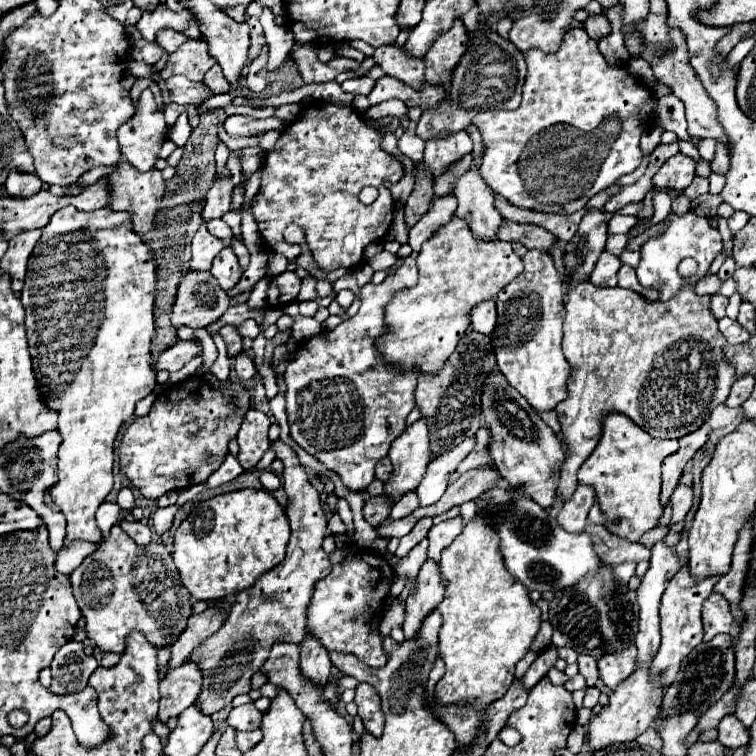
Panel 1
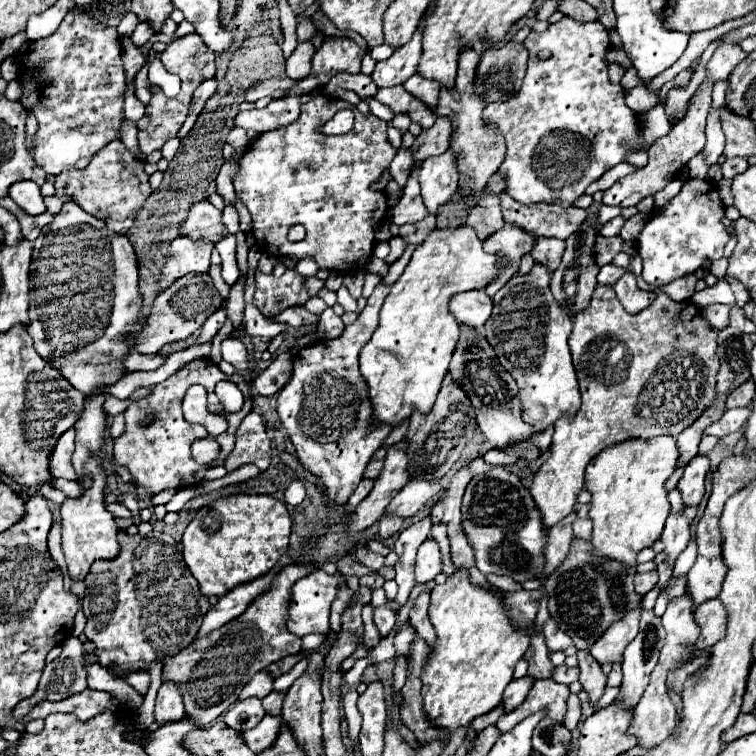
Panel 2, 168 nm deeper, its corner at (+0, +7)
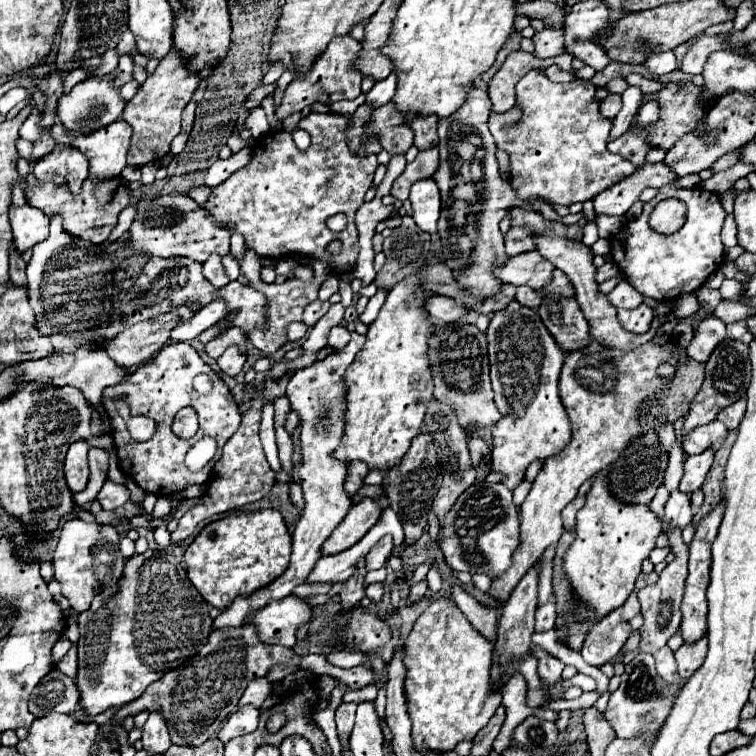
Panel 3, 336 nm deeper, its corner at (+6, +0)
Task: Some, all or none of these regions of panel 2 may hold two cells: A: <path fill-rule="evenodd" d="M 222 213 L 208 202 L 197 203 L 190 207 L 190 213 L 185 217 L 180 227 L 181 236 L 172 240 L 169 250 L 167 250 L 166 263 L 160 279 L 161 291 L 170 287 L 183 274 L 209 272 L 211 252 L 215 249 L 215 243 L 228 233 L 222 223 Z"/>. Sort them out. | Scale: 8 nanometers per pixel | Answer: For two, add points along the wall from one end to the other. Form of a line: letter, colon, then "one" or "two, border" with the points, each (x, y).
A: two, border (181, 235), (183, 234), (196, 240), (203, 238), (214, 243)

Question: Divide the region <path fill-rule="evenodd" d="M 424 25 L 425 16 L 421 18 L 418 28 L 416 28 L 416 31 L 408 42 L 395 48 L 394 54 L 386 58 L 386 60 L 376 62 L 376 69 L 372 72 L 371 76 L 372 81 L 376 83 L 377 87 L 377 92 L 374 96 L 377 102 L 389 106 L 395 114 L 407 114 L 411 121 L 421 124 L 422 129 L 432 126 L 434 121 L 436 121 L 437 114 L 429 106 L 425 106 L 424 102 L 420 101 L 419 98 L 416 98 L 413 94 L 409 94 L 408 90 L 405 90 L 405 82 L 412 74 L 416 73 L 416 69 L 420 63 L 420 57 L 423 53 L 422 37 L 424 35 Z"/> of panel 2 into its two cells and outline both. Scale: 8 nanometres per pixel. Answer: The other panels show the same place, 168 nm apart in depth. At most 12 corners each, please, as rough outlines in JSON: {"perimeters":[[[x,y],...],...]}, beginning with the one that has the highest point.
{"perimeters":[[[425,16],[408,42],[376,62],[377,88],[405,85],[423,53]],[[405,85],[377,88],[374,98],[429,128],[437,114]]]}

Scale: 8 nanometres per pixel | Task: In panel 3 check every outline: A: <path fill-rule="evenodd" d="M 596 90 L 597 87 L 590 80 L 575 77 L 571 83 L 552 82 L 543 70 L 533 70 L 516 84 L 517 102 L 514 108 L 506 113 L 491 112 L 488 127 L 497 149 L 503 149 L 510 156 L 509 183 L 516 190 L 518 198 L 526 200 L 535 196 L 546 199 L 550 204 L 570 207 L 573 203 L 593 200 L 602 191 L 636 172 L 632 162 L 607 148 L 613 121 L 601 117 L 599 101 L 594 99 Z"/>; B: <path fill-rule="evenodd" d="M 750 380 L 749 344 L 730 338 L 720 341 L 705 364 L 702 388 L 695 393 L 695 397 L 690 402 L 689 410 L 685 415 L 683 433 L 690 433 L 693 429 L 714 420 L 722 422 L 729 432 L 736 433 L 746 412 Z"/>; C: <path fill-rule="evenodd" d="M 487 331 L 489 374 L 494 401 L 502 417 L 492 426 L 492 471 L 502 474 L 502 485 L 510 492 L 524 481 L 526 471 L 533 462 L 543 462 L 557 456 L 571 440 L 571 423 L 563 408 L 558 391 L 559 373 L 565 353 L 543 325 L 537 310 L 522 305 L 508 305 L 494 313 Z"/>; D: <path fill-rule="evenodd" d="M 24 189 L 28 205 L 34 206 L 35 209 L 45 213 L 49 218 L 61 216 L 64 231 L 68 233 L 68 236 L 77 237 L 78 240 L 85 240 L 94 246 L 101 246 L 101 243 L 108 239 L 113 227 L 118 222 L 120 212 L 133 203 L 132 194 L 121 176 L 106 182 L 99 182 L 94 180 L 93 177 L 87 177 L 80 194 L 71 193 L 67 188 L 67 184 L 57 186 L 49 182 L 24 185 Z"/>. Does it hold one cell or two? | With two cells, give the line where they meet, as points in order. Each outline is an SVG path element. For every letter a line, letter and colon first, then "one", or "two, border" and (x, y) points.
A: one
B: two, border (746, 398), (742, 397), (728, 404), (716, 416), (717, 419)
C: one
D: one

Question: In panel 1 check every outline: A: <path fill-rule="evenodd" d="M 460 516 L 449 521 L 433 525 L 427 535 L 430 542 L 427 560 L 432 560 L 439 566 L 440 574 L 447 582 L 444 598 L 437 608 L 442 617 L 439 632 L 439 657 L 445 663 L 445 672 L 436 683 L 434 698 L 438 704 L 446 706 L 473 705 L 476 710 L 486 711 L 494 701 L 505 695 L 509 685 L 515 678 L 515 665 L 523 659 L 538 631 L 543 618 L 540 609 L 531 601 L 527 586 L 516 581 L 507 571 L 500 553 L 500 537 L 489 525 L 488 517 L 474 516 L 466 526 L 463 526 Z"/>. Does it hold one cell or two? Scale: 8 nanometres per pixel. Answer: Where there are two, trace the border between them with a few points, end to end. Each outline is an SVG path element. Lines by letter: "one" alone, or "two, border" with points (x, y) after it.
A: two, border (463, 526), (455, 539), (441, 553), (439, 565)

